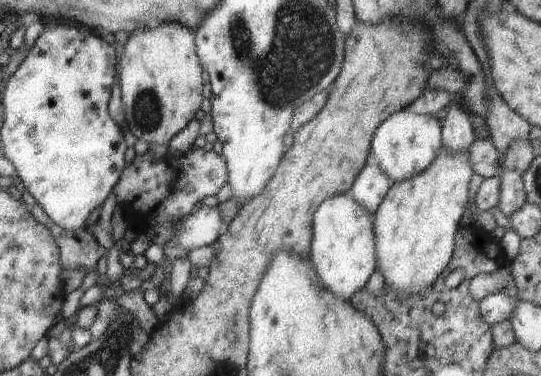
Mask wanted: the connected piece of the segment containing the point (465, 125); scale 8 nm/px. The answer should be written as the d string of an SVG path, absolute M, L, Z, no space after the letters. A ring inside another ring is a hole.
M449 104L447 116L442 123L442 146L452 151L467 151L475 140L473 126L460 107Z

